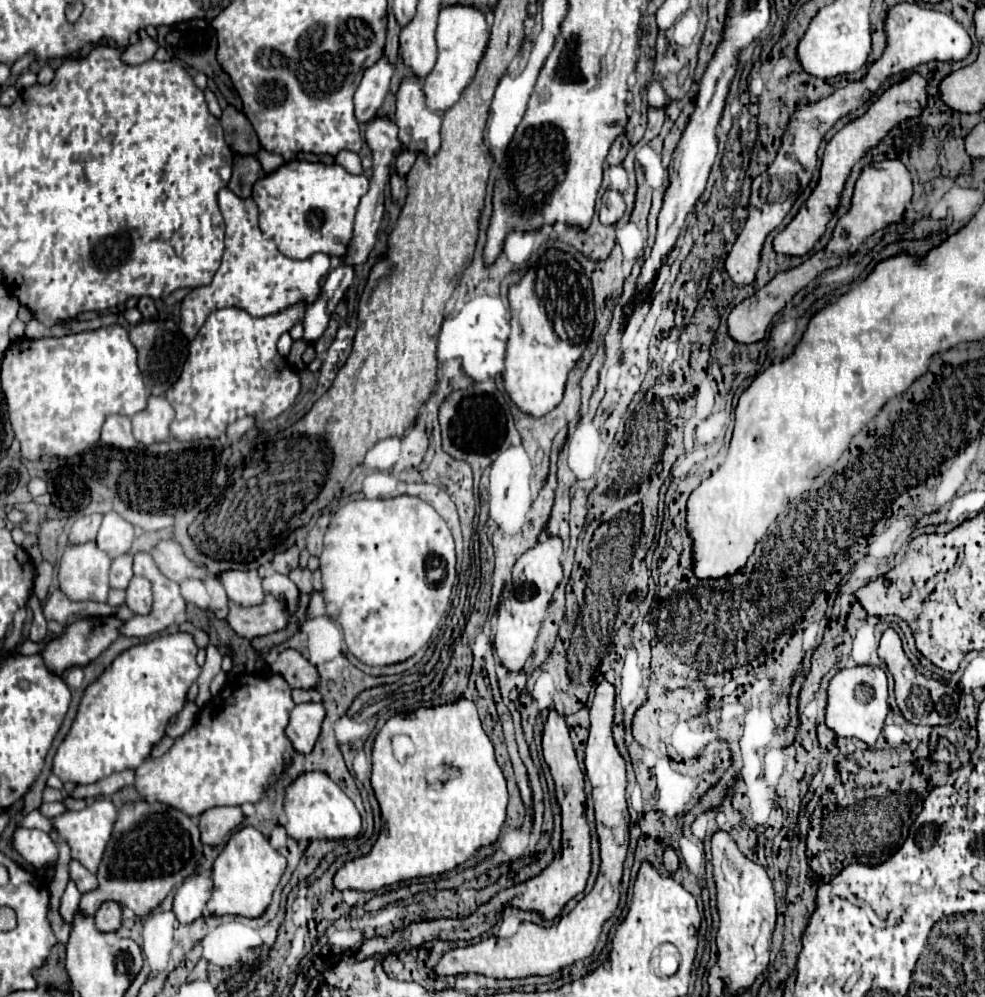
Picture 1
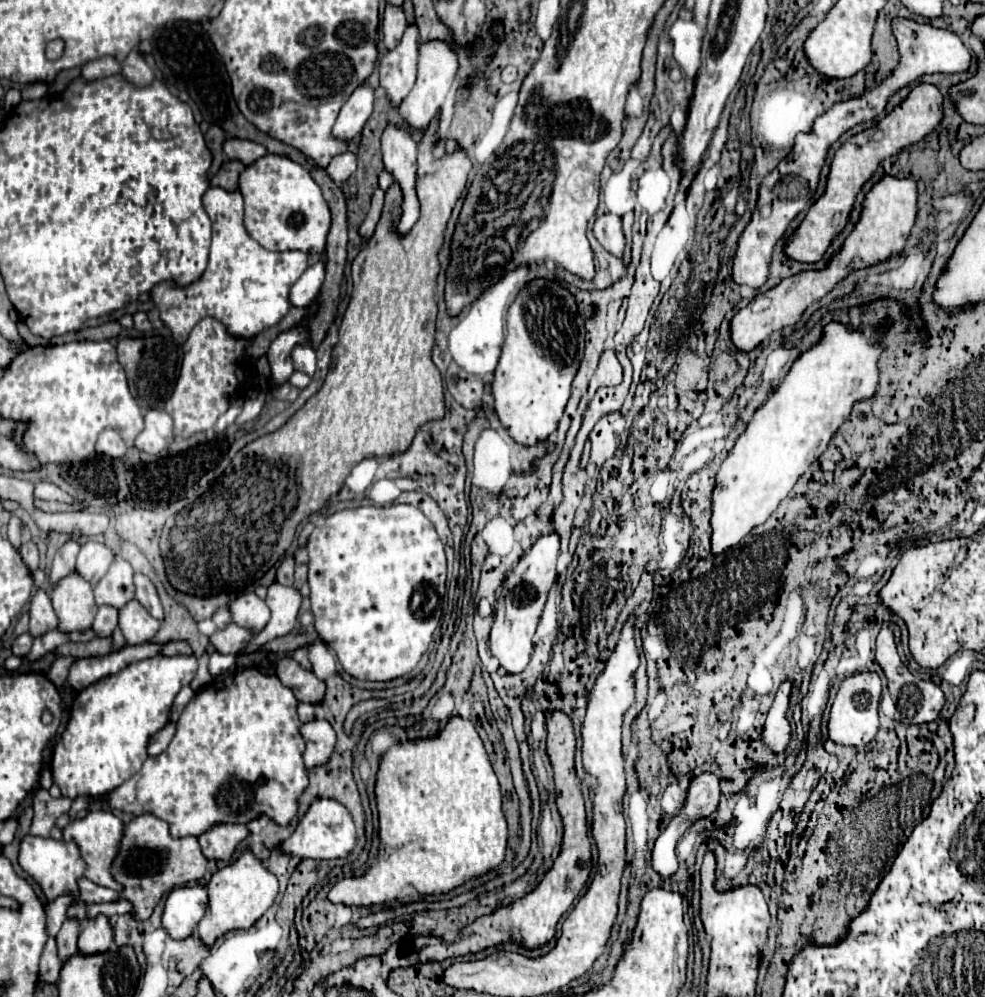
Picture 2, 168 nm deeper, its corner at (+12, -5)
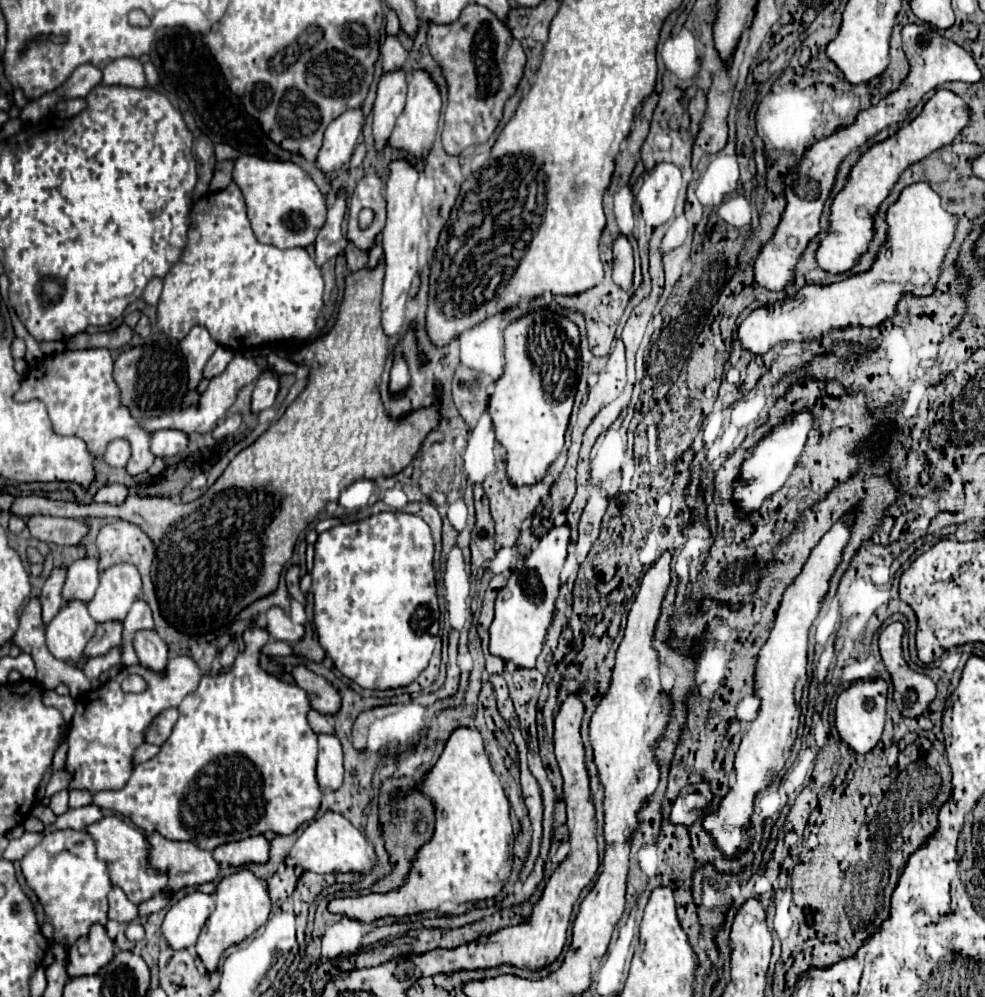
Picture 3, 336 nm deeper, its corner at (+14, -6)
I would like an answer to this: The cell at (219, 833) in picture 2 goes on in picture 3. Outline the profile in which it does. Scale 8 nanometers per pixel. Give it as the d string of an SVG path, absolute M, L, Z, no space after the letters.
M252 836L248 840L224 844L224 846L216 848L212 854L214 854L214 860L220 864L244 866L250 862L266 864L268 852L270 852L270 842L266 840L266 836Z

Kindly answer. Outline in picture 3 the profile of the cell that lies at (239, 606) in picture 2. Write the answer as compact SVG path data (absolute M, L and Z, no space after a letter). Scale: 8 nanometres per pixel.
M252 624L246 632L244 632L244 652L238 654L238 658L234 660L232 668L226 670L224 674L204 674L198 688L188 694L182 702L180 702L180 718L170 734L170 738L162 744L160 752L150 758L148 762L142 762L138 764L138 768L134 768L130 780L124 784L124 788L120 790L102 790L102 792L96 792L94 794L94 804L100 806L102 810L114 810L126 818L130 818L140 830L144 830L146 834L162 834L164 838L168 840L188 840L188 842L194 842L198 848L202 850L214 850L222 844L228 844L228 842L238 842L238 840L244 840L244 838L250 838L250 836L258 836L258 834L264 834L268 830L276 832L276 834L292 834L298 830L298 826L302 826L304 822L310 822L318 808L320 808L320 800L322 800L322 794L320 794L320 788L318 788L318 782L316 782L316 758L318 758L318 736L316 732L310 728L308 724L308 712L310 712L310 698L308 694L294 686L294 684L286 684L282 680L278 680L276 676L264 672L260 668L260 654L262 654L262 646L270 640L268 632L262 630L260 626Z

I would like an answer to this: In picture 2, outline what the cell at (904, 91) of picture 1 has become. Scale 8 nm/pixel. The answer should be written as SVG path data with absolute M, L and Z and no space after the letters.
M920 83L908 93L908 97L898 107L894 107L888 115L884 115L874 127L864 129L862 133L852 135L846 143L842 143L830 161L830 173L826 179L824 195L810 207L810 211L796 227L792 237L784 243L786 257L802 263L816 263L824 255L832 237L844 229L860 187L864 185L866 179L872 177L878 163L886 157L896 155L900 149L924 139L940 123L940 119L942 119L942 93L934 85Z

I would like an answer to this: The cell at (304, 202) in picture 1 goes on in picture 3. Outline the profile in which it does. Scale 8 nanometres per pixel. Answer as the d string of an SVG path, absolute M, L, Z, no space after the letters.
M240 156L236 160L232 176L246 198L248 218L260 242L278 248L304 248L314 244L318 230L326 222L326 196L300 166L296 166L294 162Z

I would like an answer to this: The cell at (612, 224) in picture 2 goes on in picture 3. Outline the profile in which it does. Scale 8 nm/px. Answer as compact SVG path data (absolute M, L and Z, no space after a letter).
M618 236L618 240L614 242L612 250L614 250L612 278L620 288L630 290L632 288L632 278L634 278L634 258L632 258L632 246L630 246L628 238Z

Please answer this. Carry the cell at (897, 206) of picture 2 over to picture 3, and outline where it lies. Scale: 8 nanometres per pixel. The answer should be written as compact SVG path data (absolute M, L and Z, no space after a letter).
M918 182L904 188L898 202L888 210L886 220L890 224L890 240L868 272L830 286L804 286L796 298L756 308L738 328L742 346L754 354L766 354L778 342L812 342L836 328L874 328L896 316L896 306L902 296L922 298L934 294L940 268L954 240L956 214L942 208L940 196L926 182Z

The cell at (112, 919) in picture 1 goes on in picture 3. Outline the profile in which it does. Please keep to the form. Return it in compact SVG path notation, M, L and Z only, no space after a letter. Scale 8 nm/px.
M94 924L80 942L70 946L66 972L70 978L96 974L114 958L114 942L108 938L102 924Z

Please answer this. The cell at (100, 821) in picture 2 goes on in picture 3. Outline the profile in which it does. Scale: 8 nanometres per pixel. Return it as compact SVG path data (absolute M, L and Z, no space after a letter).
M106 816L106 818L90 824L86 830L96 842L100 860L108 862L112 884L122 888L126 892L128 900L132 900L134 904L140 904L140 902L150 900L152 896L160 894L166 888L168 874L166 872L158 872L150 864L150 844L148 844L148 838L146 838L146 834L142 830L126 824L118 816Z

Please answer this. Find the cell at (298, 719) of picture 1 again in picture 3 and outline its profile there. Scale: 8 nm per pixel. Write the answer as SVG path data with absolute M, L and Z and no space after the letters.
M318 736L320 754L318 754L318 784L322 790L338 790L344 780L344 760L342 746L336 736Z

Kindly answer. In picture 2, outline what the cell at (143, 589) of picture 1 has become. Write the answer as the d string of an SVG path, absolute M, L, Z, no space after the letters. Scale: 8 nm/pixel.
M132 599L124 607L120 607L118 615L120 615L118 625L130 645L146 643L160 627L160 621L154 619L136 599Z

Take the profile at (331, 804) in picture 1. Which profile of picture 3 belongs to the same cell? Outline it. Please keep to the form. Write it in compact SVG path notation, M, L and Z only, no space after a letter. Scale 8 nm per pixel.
M326 812L322 818L310 822L310 826L302 832L302 836L296 840L290 856L296 860L298 866L304 870L316 872L316 874L366 874L368 870L374 870L376 858L368 846L368 840L364 834L350 824L350 820L344 820L344 816L336 812Z

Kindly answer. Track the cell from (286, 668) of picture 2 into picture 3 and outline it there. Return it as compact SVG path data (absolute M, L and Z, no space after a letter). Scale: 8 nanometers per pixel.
M296 666L292 676L294 676L296 684L308 692L312 708L316 712L334 716L340 710L342 698L338 694L338 690L330 682L326 682L322 676L310 672L306 666Z

